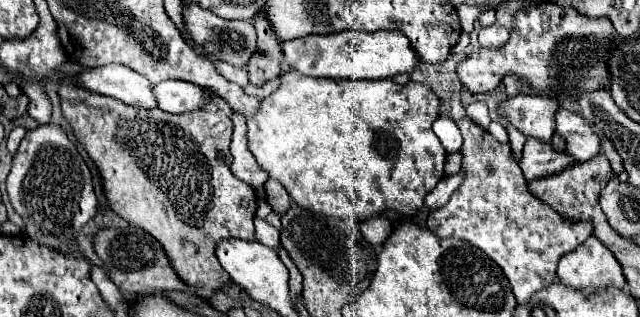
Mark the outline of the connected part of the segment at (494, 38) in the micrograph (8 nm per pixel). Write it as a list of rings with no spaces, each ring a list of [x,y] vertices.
[[[493,24],[493,26],[481,28],[481,32],[479,32],[479,42],[487,50],[503,48],[507,44],[507,38],[509,38],[509,30],[503,28],[501,24]]]

